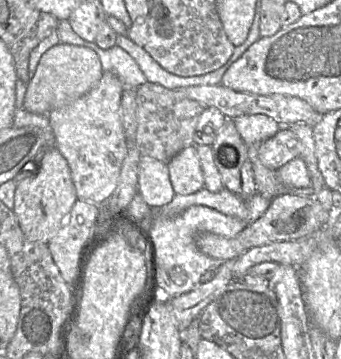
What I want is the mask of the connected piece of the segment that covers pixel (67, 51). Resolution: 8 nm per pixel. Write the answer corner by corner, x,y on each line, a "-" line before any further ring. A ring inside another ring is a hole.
59,43
40,58
36,71
27,82
23,107
31,113
48,115
53,109
62,107
89,92
98,84
102,74
100,58
93,49

